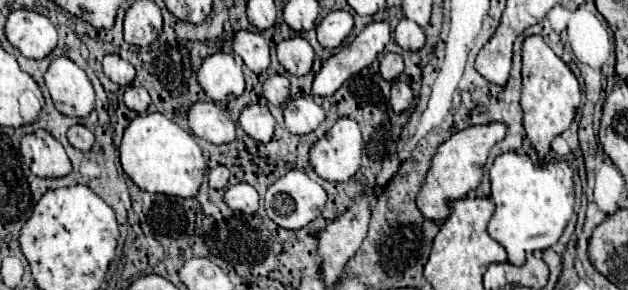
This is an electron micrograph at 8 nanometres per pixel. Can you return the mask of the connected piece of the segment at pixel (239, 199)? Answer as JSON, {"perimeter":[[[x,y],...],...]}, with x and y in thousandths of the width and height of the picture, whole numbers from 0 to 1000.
{"perimeter":[[[382,628],[382,634],[373,634],[360,655],[357,669],[357,697],[369,717],[369,724],[382,724],[382,731],[408,731],[411,724],[411,662],[392,634],[392,628]]]}

